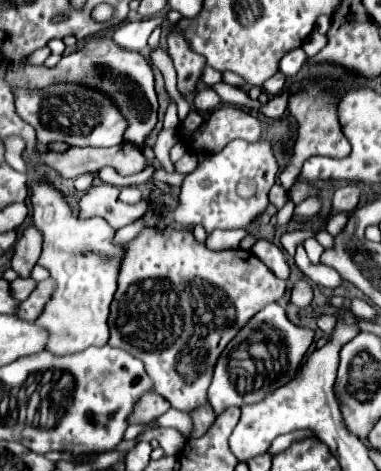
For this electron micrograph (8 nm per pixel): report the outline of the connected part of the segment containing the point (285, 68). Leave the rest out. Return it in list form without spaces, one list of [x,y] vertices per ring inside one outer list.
[[[298,48],[298,50],[292,50],[290,54],[286,54],[282,60],[280,60],[280,72],[284,74],[284,76],[294,76],[300,68],[302,68],[302,64],[306,62],[306,52],[302,50],[302,48]]]

